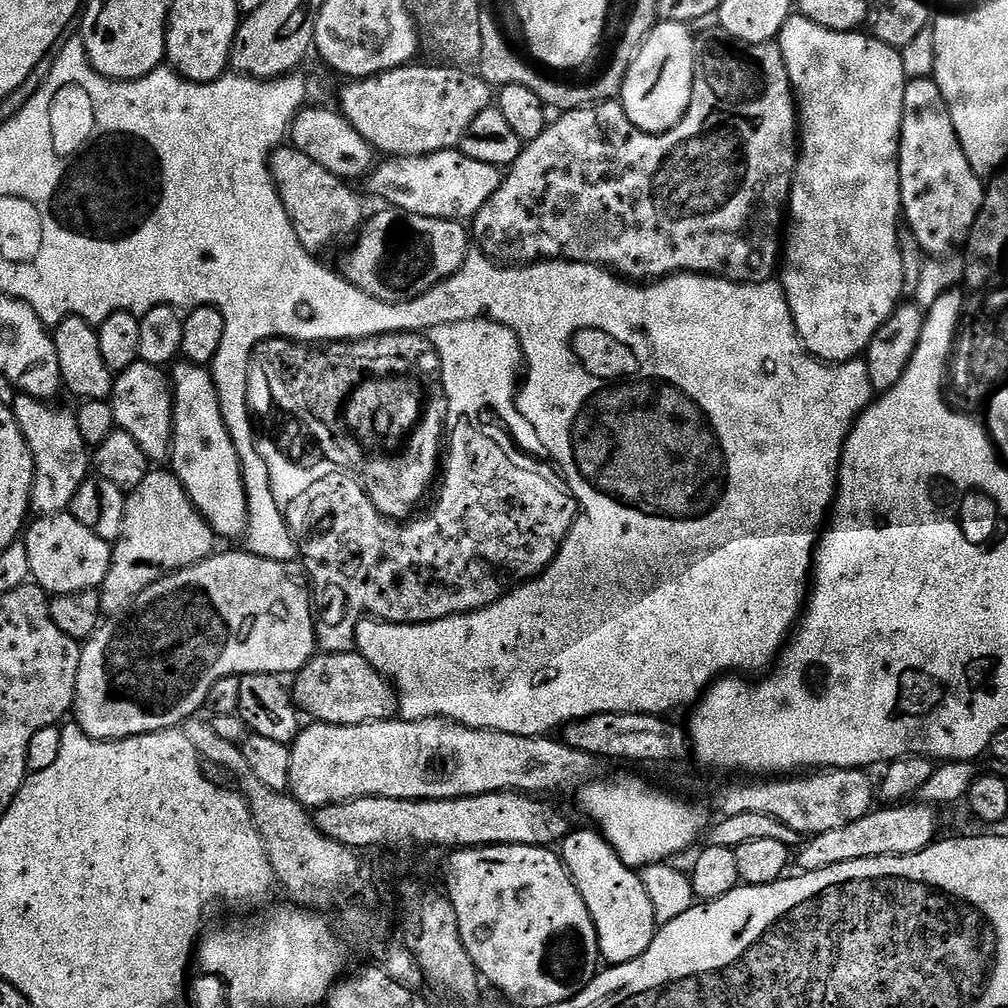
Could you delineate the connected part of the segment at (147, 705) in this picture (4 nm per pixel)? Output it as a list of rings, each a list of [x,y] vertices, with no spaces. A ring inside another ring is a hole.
[[[247,550],[219,552],[217,551],[206,560],[199,560],[194,566],[183,568],[181,572],[165,575],[163,580],[159,580],[154,586],[138,594],[138,598],[127,612],[115,618],[105,619],[96,629],[96,633],[81,647],[74,722],[91,740],[125,740],[135,736],[145,736],[151,732],[165,732],[168,728],[183,725],[184,721],[193,719],[199,713],[196,711],[207,705],[210,686],[214,686],[214,682],[227,676],[242,677],[259,672],[295,674],[303,670],[311,662],[313,656],[317,655],[316,617],[305,573],[299,567],[283,564],[281,560],[258,558]]]

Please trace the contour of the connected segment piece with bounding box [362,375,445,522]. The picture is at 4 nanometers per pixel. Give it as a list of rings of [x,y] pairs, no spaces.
[[[431,375],[427,377],[426,386],[428,392],[426,388],[426,399],[423,401],[423,411],[426,417],[424,424],[420,427],[420,432],[415,431],[410,437],[412,456],[384,456],[381,460],[376,460],[368,455],[362,464],[366,467],[363,473],[371,488],[370,498],[374,506],[385,518],[397,522],[407,521],[408,515],[421,507],[419,499],[424,488],[434,486],[431,479],[434,474],[437,448],[435,435],[439,433],[440,423],[444,419],[445,403],[439,383]]]

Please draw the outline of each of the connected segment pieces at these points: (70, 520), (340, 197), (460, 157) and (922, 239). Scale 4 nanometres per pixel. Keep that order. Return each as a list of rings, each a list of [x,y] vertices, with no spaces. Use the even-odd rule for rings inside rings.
[[[70,514],[41,516],[33,519],[23,533],[22,542],[26,546],[26,554],[30,554],[31,579],[49,594],[65,596],[71,592],[91,592],[99,589],[110,570],[112,544],[98,538],[94,530],[86,530],[86,526],[82,526],[82,522],[78,522],[78,518]]]
[[[281,146],[272,153],[270,157],[270,167],[272,169],[272,181],[276,183],[278,194],[282,198],[282,206],[286,206],[286,214],[294,226],[294,234],[298,234],[298,242],[307,252],[321,254],[327,248],[335,246],[339,240],[355,237],[365,223],[364,204],[347,188],[349,186],[339,176],[335,176],[313,159],[308,158],[293,146]]]
[[[457,149],[442,150],[429,156],[397,156],[384,158],[372,168],[367,177],[368,188],[380,200],[385,200],[385,205],[400,208],[410,214],[422,214],[426,218],[442,218],[443,220],[471,221],[473,216],[486,206],[490,194],[498,190],[498,186],[504,181],[505,173],[501,165],[478,162],[470,158],[466,153]]]
[[[929,78],[926,80],[909,80],[908,85],[906,86],[906,95],[902,97],[902,126],[900,127],[900,210],[902,213],[902,220],[903,223],[906,225],[908,223],[908,228],[912,231],[912,236],[916,239],[916,244],[918,247],[921,248],[922,251],[928,252],[924,253],[927,254],[929,257],[932,258],[948,258],[953,255],[952,252],[955,248],[963,249],[965,245],[968,243],[968,236],[972,232],[972,227],[974,226],[974,222],[978,218],[978,214],[980,213],[980,207],[984,205],[984,194],[986,191],[986,184],[985,181],[980,177],[978,174],[974,174],[974,166],[970,166],[970,162],[966,162],[966,150],[962,150],[962,142],[958,142],[958,134],[954,130],[954,122],[950,118],[950,110],[946,106],[946,98],[942,98],[942,90],[938,90],[938,86],[936,85],[935,80]]]

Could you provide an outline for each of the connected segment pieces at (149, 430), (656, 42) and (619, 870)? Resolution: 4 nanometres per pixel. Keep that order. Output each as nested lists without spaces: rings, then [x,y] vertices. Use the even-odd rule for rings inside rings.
[[[137,362],[125,372],[119,373],[112,382],[112,394],[110,403],[114,410],[114,418],[119,431],[130,434],[138,446],[142,446],[142,454],[150,462],[156,460],[167,461],[172,455],[172,386],[170,376],[163,367],[154,364],[142,364]]]
[[[669,20],[657,23],[646,38],[642,50],[631,57],[627,65],[619,99],[624,113],[643,132],[668,132],[688,112],[694,86],[694,42],[691,27]]]
[[[575,829],[565,836],[560,844],[561,859],[567,866],[575,885],[578,886],[587,909],[590,910],[598,934],[601,959],[610,966],[622,965],[638,959],[642,953],[645,953],[658,931],[653,900],[645,888],[643,877],[635,869],[628,868],[621,862],[617,852],[613,850],[599,831],[590,830],[576,831]]]

